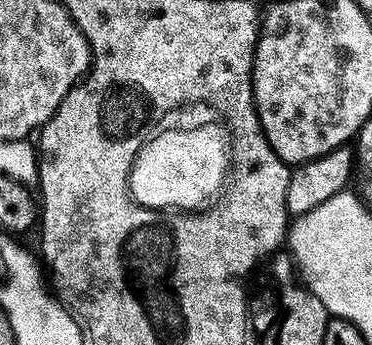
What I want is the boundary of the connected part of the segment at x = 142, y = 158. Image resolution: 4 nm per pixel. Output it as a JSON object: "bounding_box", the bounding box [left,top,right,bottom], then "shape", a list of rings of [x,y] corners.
{"bounding_box":[129,123,231,209],"shape":[[[220,123],[217,124],[169,128],[150,140],[148,137],[137,151],[137,156],[133,159],[133,169],[129,171],[129,195],[144,208],[204,209],[222,191],[231,168],[229,133]]]}

